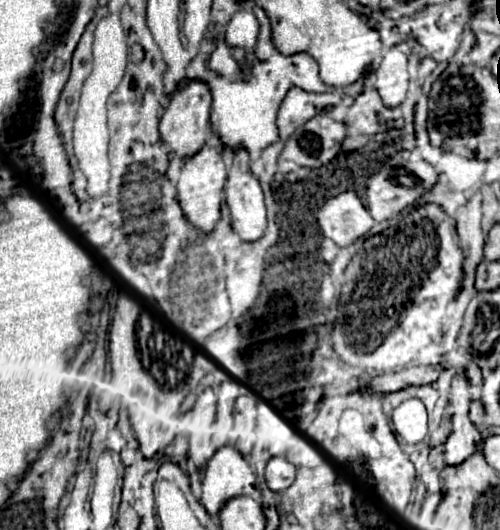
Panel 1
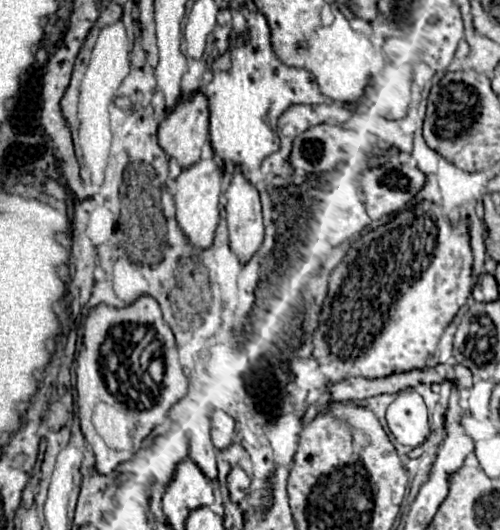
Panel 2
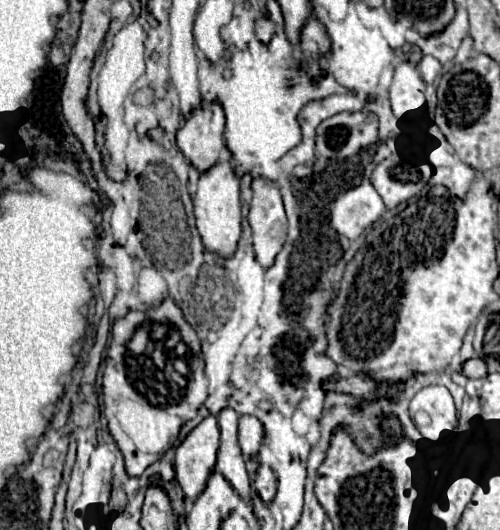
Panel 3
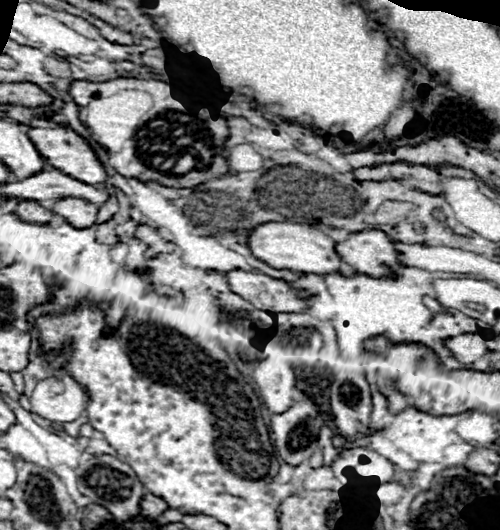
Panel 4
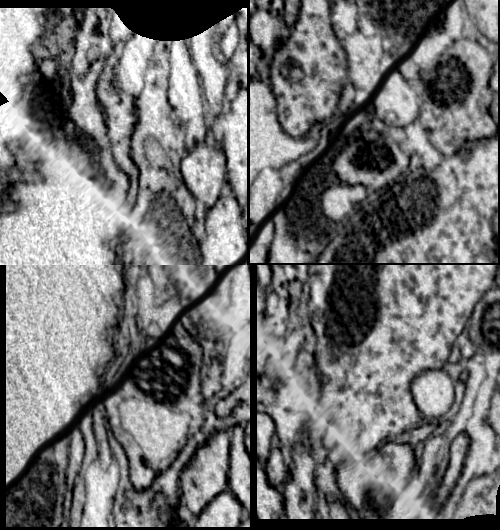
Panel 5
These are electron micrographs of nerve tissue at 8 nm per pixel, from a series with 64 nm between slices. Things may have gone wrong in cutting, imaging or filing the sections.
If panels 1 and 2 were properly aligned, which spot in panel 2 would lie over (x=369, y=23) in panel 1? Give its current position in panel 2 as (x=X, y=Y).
(x=367, y=35)

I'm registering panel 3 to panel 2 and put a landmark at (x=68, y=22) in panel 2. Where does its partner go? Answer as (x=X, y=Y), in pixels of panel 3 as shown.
(x=80, y=20)

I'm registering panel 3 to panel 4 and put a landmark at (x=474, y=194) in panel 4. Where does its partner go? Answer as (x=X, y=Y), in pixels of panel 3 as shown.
(x=115, y=67)

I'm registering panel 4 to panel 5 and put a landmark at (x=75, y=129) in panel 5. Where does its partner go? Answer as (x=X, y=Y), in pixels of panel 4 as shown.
(x=434, y=143)

